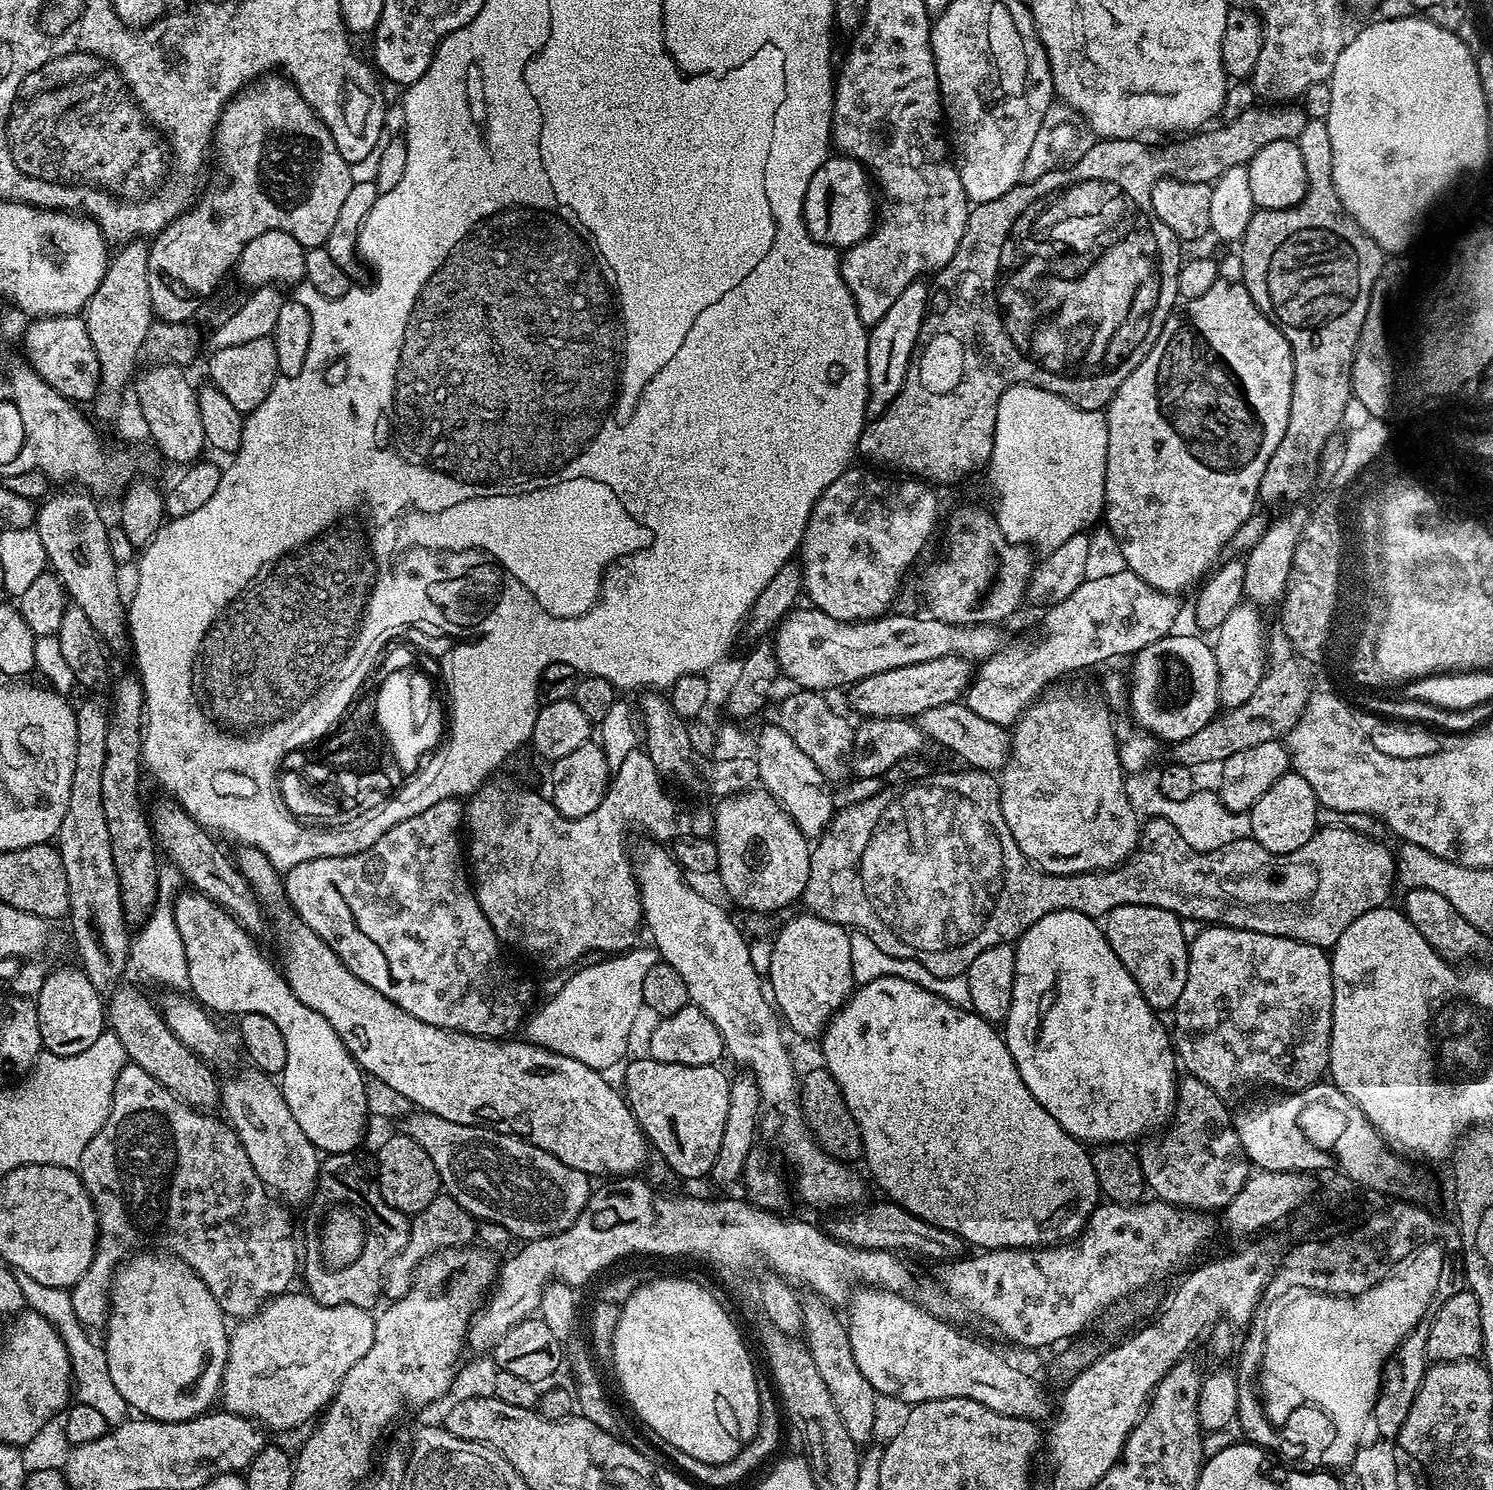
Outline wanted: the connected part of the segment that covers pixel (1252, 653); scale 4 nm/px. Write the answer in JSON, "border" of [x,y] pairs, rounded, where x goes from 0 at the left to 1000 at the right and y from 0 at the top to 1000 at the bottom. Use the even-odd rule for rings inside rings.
{"border":[[[832,404],[817,421],[814,422],[812,438],[816,444],[816,466],[820,476],[833,472],[845,458],[848,452],[847,442],[849,440],[849,432],[847,430],[847,416],[844,414],[845,409],[838,404]]]}

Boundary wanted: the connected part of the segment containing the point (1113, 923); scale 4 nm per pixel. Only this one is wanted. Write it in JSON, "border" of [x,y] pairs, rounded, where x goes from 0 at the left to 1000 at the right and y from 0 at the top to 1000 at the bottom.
{"border":[[[749,608],[738,616],[738,622],[739,628],[743,632],[743,638],[749,640],[749,646],[752,646],[752,648],[757,651],[757,656],[762,659],[765,664],[765,670],[768,670],[768,672],[770,672],[770,675],[775,678],[787,677],[789,669],[791,668],[794,662],[796,634],[797,633],[796,629],[795,628],[793,629],[794,621],[790,615],[776,608]]]}

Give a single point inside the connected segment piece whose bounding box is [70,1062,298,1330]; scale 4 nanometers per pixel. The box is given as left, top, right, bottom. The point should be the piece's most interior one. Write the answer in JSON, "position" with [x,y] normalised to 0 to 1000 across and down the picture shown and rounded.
{"position":[109,789]}

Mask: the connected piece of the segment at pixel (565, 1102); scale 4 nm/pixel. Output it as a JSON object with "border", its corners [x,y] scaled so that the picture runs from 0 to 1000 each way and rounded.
{"border":[[[161,568],[157,570],[159,571],[157,572],[158,583],[162,587],[162,589],[170,597],[174,609],[177,610],[177,615],[181,618],[181,626],[182,623],[183,627],[185,628],[185,636],[188,638],[188,643],[190,644],[190,647],[189,646],[190,658],[194,662],[194,664],[197,664],[197,670],[200,670],[200,672],[202,672],[202,675],[208,675],[208,678],[213,678],[213,681],[216,681],[216,683],[218,683],[218,686],[221,686],[221,689],[224,689],[224,693],[226,694],[226,697],[229,697],[232,705],[234,705],[234,707],[238,711],[239,714],[241,715],[244,719],[247,719],[251,723],[259,726],[262,731],[273,737],[275,741],[282,746],[293,748],[293,750],[299,750],[299,753],[307,753],[309,756],[330,757],[332,760],[336,760],[340,762],[346,762],[347,764],[352,765],[354,768],[357,768],[368,774],[371,774],[371,777],[379,780],[379,783],[382,783],[388,787],[392,787],[395,791],[399,791],[399,789],[405,789],[402,791],[421,791],[424,788],[428,787],[426,786],[428,784],[429,786],[433,782],[435,778],[434,764],[429,758],[429,754],[426,752],[426,748],[423,746],[423,743],[421,742],[421,739],[418,738],[416,731],[413,728],[412,730],[405,723],[407,721],[403,721],[400,717],[395,715],[390,715],[390,713],[384,713],[384,710],[379,710],[379,707],[371,707],[363,702],[354,701],[353,697],[351,697],[343,698],[346,697],[315,695],[313,693],[303,693],[301,690],[294,690],[288,686],[283,686],[283,683],[277,683],[277,681],[272,681],[272,678],[269,678],[269,675],[261,672],[261,670],[259,670],[259,667],[253,667],[253,664],[251,664],[251,662],[245,662],[245,659],[242,659],[242,656],[238,655],[230,648],[229,643],[226,643],[226,640],[224,640],[222,635],[216,630],[213,630],[213,627],[210,627],[210,624],[208,624],[208,621],[205,621],[205,619],[202,619],[202,616],[196,610],[196,606],[193,604],[189,586],[182,581],[181,576],[178,576],[178,573],[175,573],[175,570],[165,568]]]}

